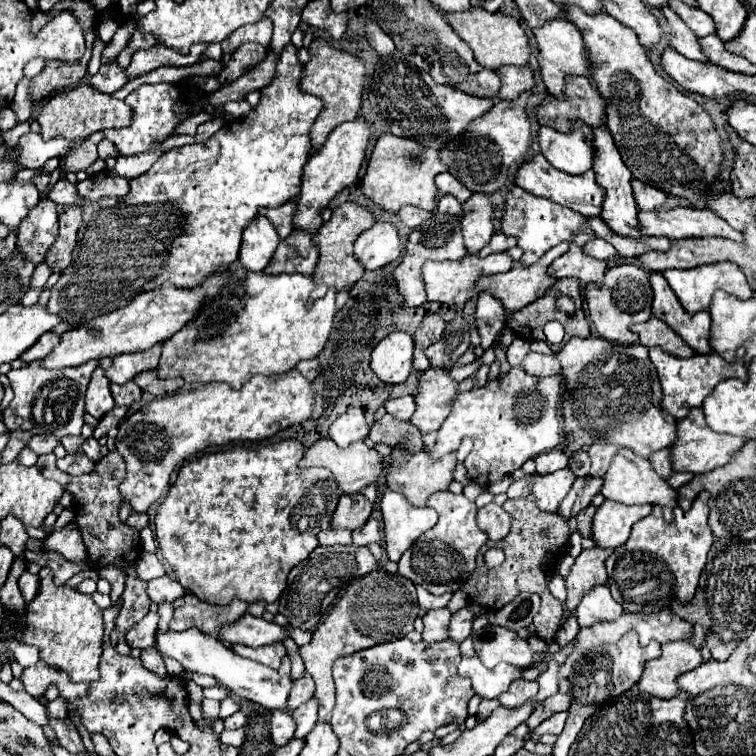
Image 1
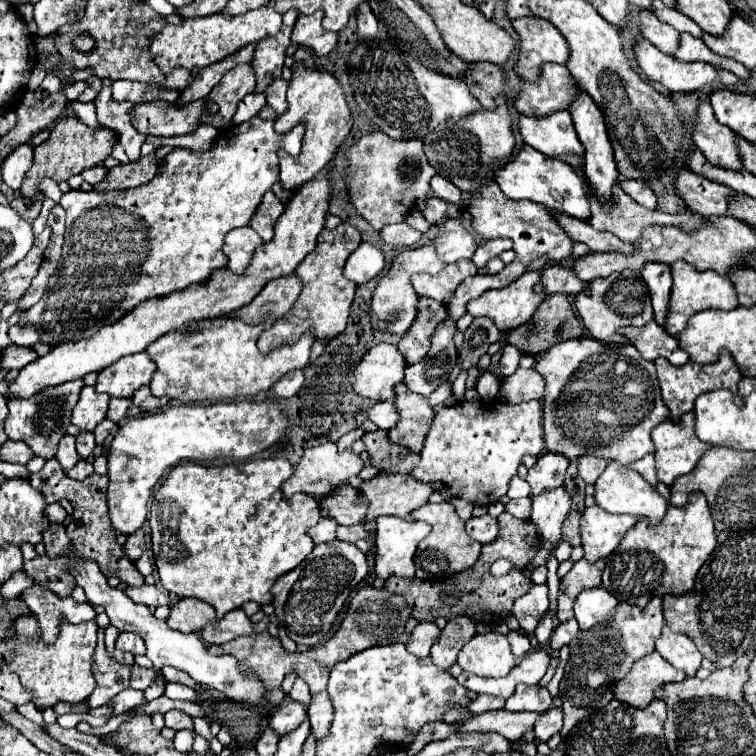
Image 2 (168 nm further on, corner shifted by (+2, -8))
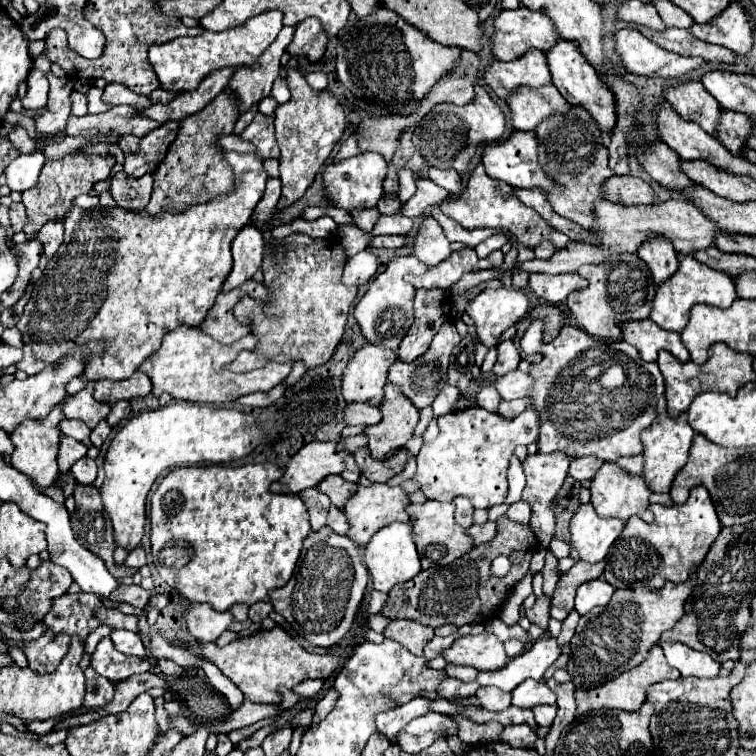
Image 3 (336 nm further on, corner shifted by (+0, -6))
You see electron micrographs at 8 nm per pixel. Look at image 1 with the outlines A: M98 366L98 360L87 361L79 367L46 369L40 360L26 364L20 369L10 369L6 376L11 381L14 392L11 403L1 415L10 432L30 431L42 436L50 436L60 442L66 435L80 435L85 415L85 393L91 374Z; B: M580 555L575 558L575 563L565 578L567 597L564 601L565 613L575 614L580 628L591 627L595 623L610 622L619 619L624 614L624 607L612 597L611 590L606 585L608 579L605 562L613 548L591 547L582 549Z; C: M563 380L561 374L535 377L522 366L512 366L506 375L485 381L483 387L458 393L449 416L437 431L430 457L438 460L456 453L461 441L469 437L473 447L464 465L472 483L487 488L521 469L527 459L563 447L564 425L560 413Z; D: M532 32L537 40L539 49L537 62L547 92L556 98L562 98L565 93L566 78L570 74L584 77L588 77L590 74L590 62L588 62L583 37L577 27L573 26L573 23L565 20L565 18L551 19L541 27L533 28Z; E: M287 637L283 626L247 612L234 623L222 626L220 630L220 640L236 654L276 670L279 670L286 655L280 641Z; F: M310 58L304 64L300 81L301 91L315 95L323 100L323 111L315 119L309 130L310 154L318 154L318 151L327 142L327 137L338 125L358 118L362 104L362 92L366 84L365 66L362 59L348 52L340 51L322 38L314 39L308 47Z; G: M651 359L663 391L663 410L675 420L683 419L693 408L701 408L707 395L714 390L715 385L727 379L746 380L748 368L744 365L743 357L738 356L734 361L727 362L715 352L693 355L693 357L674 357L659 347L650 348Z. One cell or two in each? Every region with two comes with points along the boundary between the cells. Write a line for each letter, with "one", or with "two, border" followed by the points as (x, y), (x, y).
A: one
B: two, border (605, 584), (594, 586), (579, 601), (573, 611), (574, 613)
C: one
D: one
E: two, border (279, 642), (270, 642), (258, 647), (240, 643), (231, 643), (229, 645)
F: one
G: one

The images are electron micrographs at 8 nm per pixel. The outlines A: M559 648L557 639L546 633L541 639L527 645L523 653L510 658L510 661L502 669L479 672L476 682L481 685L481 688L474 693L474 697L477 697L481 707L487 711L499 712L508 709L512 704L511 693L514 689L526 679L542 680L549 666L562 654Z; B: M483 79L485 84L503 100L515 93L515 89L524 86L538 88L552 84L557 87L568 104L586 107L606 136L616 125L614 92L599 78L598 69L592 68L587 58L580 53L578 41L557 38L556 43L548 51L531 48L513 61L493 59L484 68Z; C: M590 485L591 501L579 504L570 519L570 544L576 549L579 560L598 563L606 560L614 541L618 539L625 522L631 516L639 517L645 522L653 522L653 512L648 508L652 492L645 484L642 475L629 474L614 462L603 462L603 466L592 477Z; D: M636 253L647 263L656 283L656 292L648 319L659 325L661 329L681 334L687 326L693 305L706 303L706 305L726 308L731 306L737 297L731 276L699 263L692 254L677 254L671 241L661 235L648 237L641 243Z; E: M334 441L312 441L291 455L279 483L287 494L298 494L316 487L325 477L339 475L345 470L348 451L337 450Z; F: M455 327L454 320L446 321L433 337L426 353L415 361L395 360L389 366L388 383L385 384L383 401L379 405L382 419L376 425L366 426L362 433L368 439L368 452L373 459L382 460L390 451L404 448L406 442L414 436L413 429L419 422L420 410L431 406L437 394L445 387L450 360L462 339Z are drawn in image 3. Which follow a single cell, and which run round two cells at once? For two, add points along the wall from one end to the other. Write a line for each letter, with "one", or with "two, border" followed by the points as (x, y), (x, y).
A: two, border (481, 686), (497, 686), (503, 691), (510, 693)
B: two, border (544, 51), (548, 67), (551, 83)
C: two, border (590, 502), (600, 516), (621, 518), (625, 521)
D: two, border (678, 254), (678, 264), (674, 272), (668, 278), (656, 284)
E: one
F: two, border (388, 382), (394, 384), (419, 410)

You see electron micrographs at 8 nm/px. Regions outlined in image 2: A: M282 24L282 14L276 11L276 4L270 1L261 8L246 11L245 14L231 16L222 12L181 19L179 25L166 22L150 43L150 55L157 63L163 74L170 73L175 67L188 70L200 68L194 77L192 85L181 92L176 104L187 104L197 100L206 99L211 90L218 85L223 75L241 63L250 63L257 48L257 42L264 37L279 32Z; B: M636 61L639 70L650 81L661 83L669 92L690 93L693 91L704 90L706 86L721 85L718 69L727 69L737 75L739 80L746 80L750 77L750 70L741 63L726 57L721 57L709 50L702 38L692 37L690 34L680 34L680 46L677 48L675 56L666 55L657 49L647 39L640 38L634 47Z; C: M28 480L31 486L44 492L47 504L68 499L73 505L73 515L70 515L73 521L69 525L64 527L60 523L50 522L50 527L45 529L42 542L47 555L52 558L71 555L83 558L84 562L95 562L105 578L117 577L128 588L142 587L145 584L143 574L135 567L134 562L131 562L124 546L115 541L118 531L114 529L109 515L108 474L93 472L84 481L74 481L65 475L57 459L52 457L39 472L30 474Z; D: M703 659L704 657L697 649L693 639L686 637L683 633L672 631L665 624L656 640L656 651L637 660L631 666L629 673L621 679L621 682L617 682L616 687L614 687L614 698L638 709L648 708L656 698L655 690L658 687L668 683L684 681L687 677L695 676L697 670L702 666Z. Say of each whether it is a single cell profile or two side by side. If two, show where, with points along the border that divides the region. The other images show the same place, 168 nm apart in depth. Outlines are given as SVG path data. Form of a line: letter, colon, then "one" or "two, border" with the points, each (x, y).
A: two, border (256, 42), (249, 42), (219, 61), (200, 68)
B: two, border (673, 56), (682, 61), (706, 62), (712, 64), (717, 69)
C: two, border (66, 527), (66, 535), (70, 539), (68, 547), (71, 554)
D: two, border (656, 651), (675, 667), (680, 668), (687, 676)

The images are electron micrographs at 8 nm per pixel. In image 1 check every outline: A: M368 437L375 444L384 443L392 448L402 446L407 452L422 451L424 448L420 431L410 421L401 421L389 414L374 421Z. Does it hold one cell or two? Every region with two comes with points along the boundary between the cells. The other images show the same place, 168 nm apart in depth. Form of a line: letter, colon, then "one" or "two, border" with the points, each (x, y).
A: one

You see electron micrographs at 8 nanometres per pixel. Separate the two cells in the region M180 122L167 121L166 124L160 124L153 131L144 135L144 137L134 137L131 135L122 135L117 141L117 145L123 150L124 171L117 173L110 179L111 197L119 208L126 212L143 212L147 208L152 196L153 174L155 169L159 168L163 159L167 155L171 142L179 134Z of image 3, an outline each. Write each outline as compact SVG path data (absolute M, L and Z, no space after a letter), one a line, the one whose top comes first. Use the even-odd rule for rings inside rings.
M167 121L166 124L160 124L160 127L156 127L156 129L144 135L144 137L122 135L118 139L117 145L123 150L124 173L133 178L144 177L147 173L154 173L155 169L159 168L160 163L165 159L171 142L178 136L179 130L180 122Z
M124 171L117 173L110 179L111 197L119 208L126 212L143 212L147 208L152 196L153 174L133 178Z

